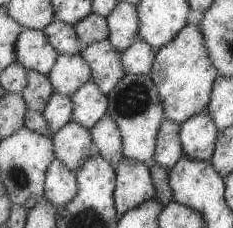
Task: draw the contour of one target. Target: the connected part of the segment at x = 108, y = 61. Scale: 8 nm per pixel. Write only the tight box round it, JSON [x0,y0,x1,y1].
[80,39,127,96]

